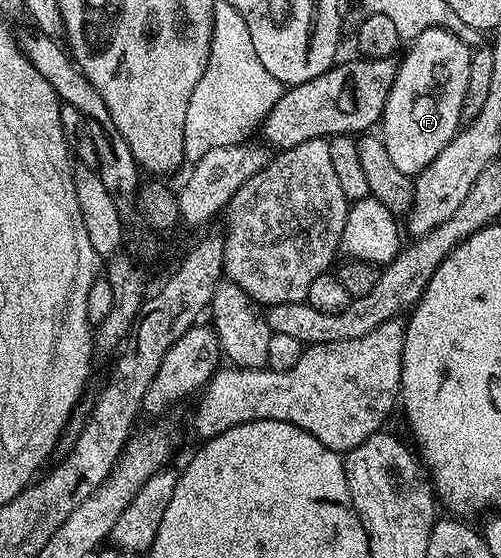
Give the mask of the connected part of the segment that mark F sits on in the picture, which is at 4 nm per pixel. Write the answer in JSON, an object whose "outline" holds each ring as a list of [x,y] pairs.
{"outline":[[[431,27],[422,31],[416,38],[411,39],[408,55],[399,59],[396,67],[396,79],[390,88],[390,96],[386,100],[386,108],[382,119],[382,137],[386,144],[386,153],[390,156],[394,168],[398,172],[415,176],[421,174],[450,144],[450,140],[456,135],[457,130],[461,129],[462,104],[466,100],[466,84],[470,81],[470,56],[472,50],[462,42],[455,34],[442,27]]]}

